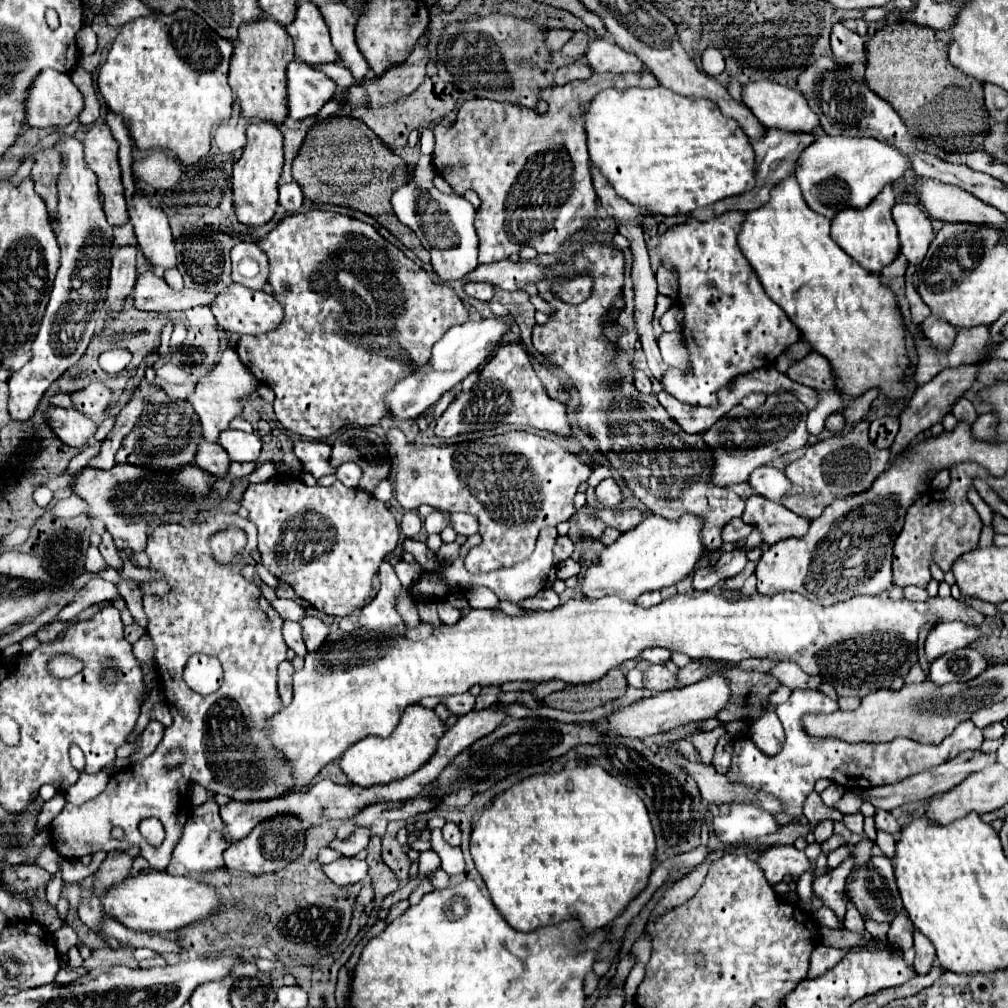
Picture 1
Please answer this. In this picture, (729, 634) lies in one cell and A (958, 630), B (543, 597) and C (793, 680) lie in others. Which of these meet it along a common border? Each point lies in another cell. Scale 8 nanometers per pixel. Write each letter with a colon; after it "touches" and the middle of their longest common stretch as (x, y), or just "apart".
A: touches (959, 620)
B: touches (546, 610)
C: touches (801, 668)

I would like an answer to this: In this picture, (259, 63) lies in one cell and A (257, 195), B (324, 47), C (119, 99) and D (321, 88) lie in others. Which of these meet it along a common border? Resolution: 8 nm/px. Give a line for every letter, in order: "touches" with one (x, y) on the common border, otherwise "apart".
A: touches (264, 119)
B: touches (292, 41)
C: touches (228, 72)
D: touches (284, 87)

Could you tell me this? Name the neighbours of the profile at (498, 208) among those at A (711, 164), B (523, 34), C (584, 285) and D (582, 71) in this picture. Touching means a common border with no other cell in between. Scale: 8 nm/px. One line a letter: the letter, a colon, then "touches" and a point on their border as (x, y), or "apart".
A: touches (591, 100)
B: touches (505, 101)
C: apart
D: touches (573, 79)

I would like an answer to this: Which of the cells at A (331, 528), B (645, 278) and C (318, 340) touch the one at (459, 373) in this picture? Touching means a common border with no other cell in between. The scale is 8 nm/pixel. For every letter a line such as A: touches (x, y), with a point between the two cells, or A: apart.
A: apart
B: apart
C: touches (419, 366)

